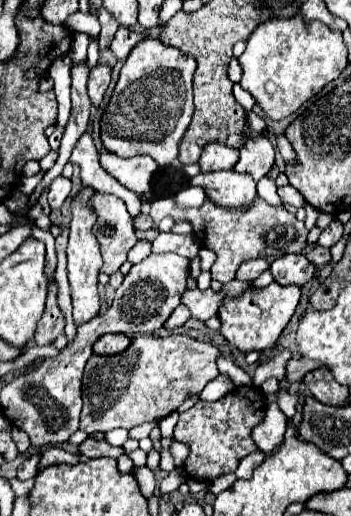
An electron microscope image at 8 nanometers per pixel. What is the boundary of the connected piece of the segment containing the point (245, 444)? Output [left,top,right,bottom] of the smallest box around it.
[173,386,267,482]

